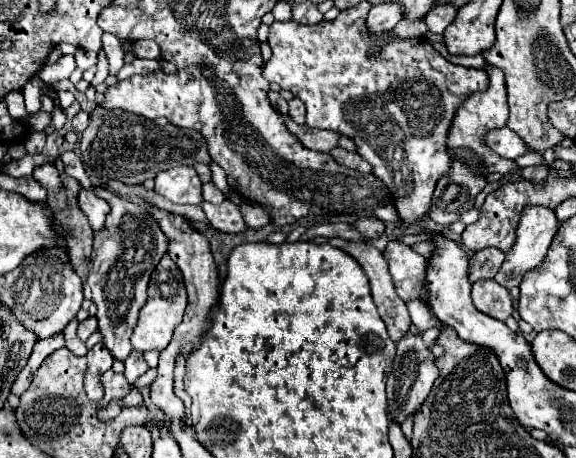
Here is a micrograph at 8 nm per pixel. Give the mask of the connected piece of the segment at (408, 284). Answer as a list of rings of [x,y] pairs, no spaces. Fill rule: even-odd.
[[[390,241],[384,249],[384,259],[388,261],[388,269],[392,275],[392,281],[396,285],[396,293],[404,299],[418,299],[422,291],[422,281],[424,281],[424,269],[426,269],[426,259],[418,253],[414,253],[406,243],[400,241]]]

